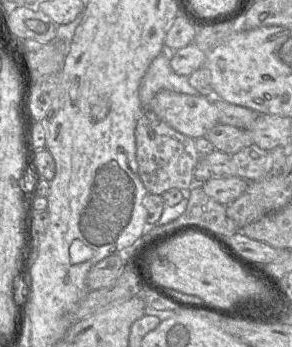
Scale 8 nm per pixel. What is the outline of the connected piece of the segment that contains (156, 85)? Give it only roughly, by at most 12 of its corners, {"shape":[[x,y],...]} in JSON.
{"shape":[[164,52],[153,59],[139,86],[144,109],[162,90],[199,95],[177,75]]}

